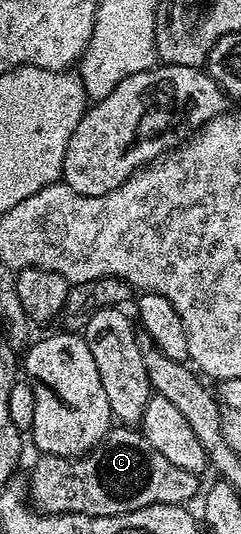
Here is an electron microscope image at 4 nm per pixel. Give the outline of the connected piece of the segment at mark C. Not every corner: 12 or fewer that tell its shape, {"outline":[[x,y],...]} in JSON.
{"outline":[[133,427],[81,457],[38,456],[39,513],[118,517],[185,505],[198,474]]}

